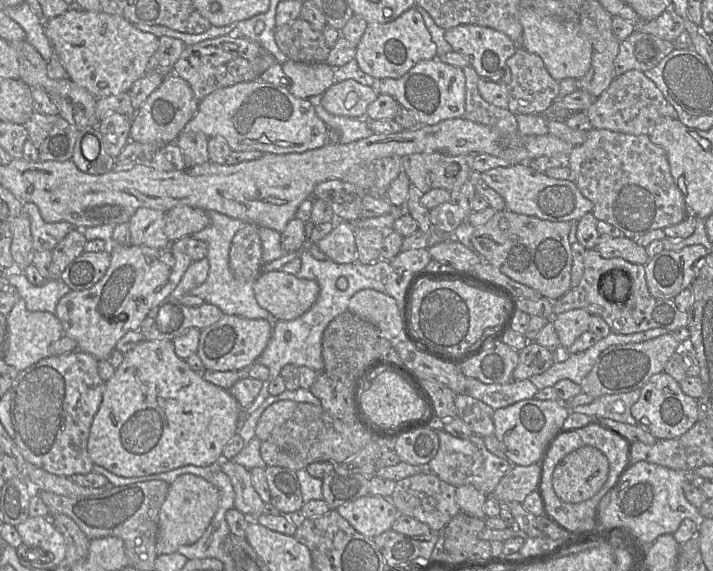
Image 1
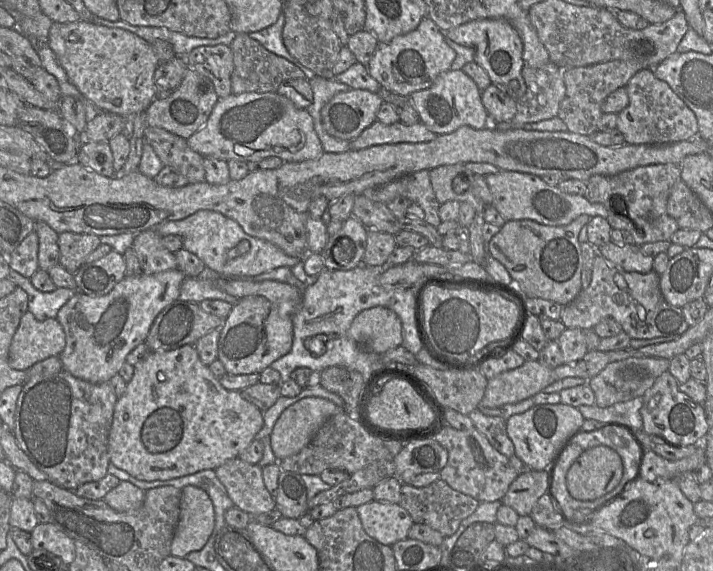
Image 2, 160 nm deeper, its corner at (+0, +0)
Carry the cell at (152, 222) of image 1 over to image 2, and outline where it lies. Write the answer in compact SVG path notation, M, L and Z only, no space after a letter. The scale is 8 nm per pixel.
M155 229L138 233L132 248L144 274L156 274L178 268L174 253L164 247L162 237Z

